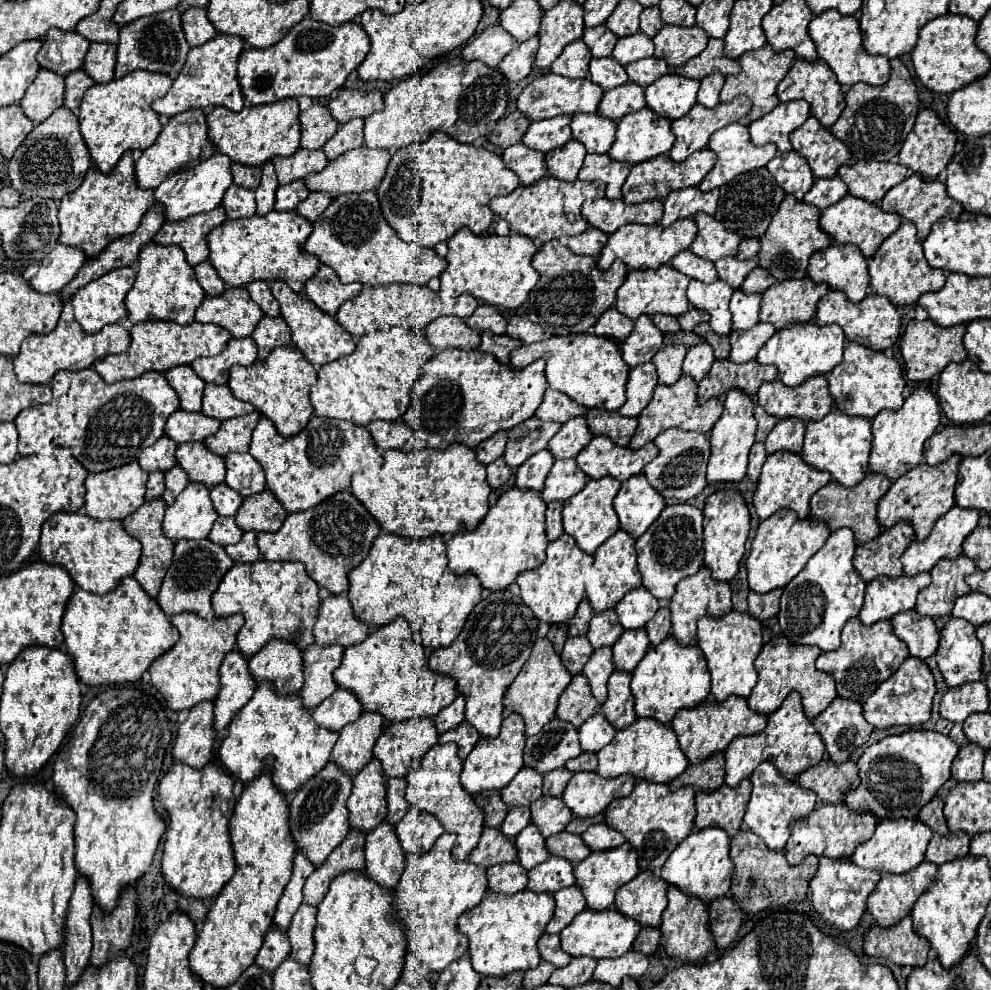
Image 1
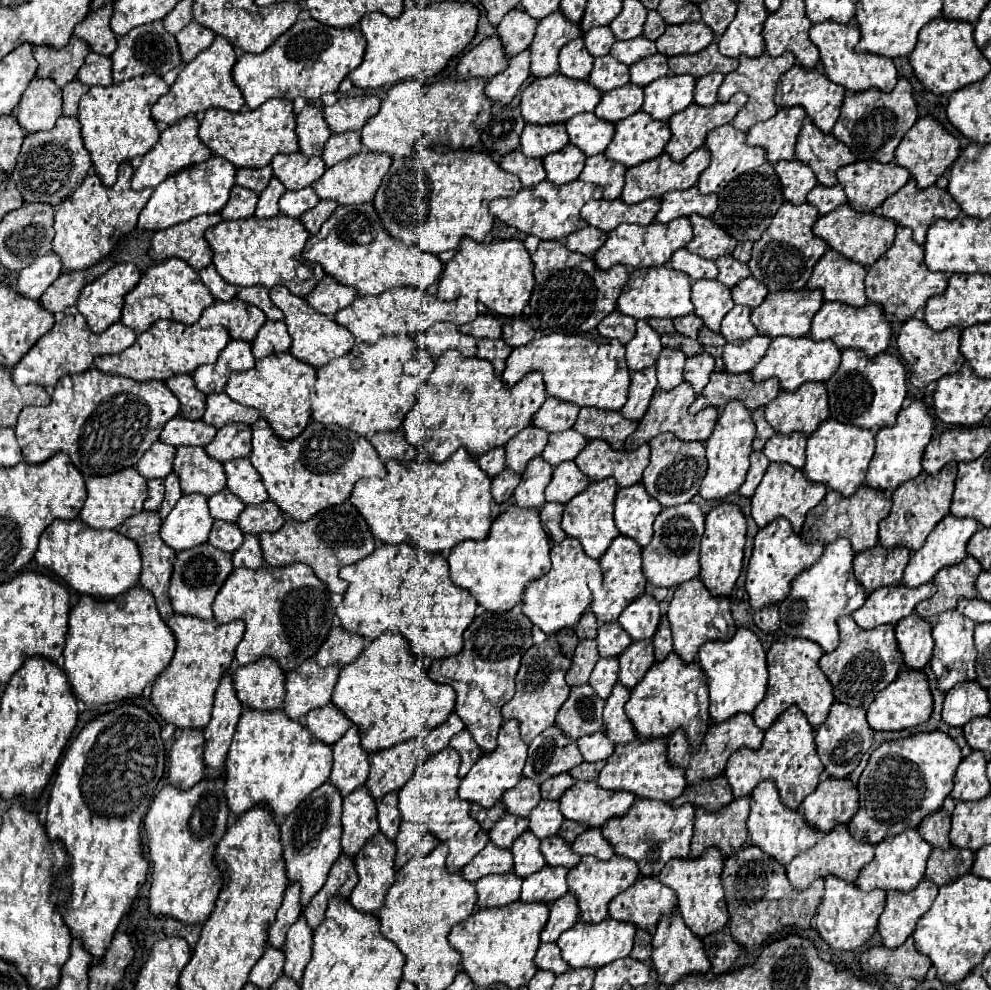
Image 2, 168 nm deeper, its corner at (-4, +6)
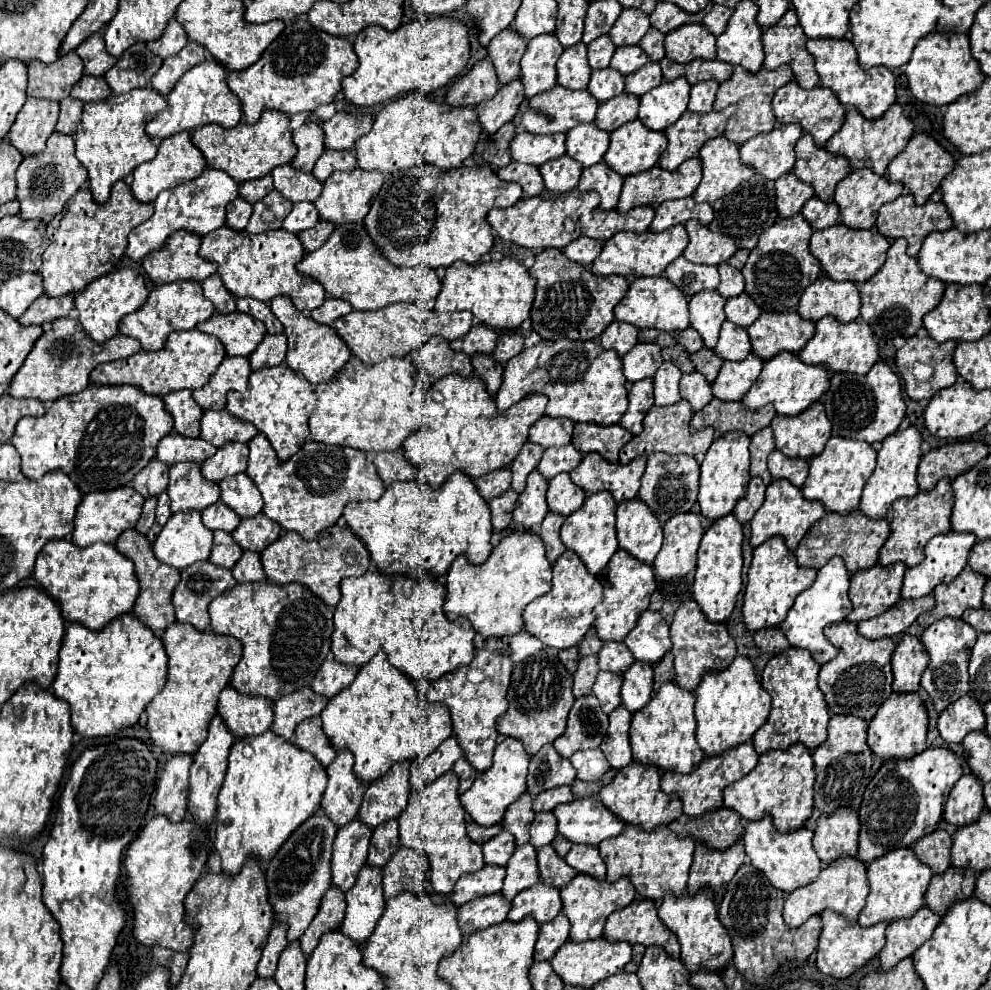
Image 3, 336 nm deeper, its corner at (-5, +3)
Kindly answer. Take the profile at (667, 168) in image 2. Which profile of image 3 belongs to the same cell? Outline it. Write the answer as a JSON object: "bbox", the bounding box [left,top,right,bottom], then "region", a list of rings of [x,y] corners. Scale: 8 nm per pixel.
{"bbox":[615,159,701,213],"region":[[[689,159],[687,163],[683,163],[683,167],[679,167],[677,171],[665,171],[661,167],[653,167],[645,173],[639,173],[639,175],[629,175],[625,177],[625,183],[623,183],[623,189],[621,189],[621,197],[619,197],[619,203],[615,207],[615,211],[619,213],[625,213],[633,207],[639,207],[639,205],[651,205],[651,207],[657,207],[663,203],[663,197],[665,199],[679,199],[679,197],[691,197],[693,191],[697,189],[697,185],[701,183],[701,159]]]}

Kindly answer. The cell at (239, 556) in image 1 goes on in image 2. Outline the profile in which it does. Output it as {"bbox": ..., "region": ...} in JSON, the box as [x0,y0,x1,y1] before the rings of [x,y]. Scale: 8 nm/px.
{"bbox":[232,534,264,568],"region":[[[244,534],[242,546],[232,554],[234,556],[234,566],[236,568],[260,568],[264,564],[262,560],[262,548],[260,548],[260,538],[254,534]]]}

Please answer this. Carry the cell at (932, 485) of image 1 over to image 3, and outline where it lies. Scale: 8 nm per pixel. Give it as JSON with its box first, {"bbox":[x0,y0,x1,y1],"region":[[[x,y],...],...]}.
{"bbox":[879,479,953,567],"region":[[[941,479],[935,489],[931,491],[921,491],[911,499],[897,499],[891,509],[891,535],[887,543],[881,549],[879,555],[879,565],[895,565],[903,563],[905,567],[919,565],[925,559],[925,545],[931,537],[935,535],[945,535],[951,531],[951,509],[953,509],[953,489],[951,489],[951,479]]]}

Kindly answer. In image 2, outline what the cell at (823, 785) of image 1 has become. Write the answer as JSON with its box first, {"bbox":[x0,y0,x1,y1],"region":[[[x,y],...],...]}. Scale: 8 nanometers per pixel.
{"bbox":[802,776,858,832],"region":[[[824,776],[820,780],[820,784],[816,786],[816,790],[812,794],[808,794],[802,802],[802,812],[804,818],[814,824],[818,830],[828,832],[830,828],[834,828],[834,824],[838,822],[850,822],[850,818],[854,816],[854,812],[858,810],[858,788],[850,778],[834,778],[834,776]]]}

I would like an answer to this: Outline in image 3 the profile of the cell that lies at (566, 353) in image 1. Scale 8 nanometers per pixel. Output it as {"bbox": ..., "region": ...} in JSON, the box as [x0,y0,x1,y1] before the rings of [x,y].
{"bbox":[495,339,627,427],"region":[[[557,339],[557,341],[539,341],[537,345],[525,349],[515,359],[505,365],[503,371],[503,385],[495,397],[497,413],[507,411],[521,399],[533,393],[545,393],[549,397],[547,415],[549,417],[565,417],[575,423],[597,423],[603,427],[617,425],[627,411],[627,379],[623,375],[621,357],[615,351],[603,349],[595,341],[571,341],[571,339]]]}

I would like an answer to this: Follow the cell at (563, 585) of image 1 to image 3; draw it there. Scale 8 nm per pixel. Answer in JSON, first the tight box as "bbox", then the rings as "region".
{"bbox":[525,551,603,649],"region":[[[565,551],[553,565],[553,587],[547,595],[541,595],[539,599],[533,599],[525,611],[525,629],[537,637],[545,647],[555,649],[569,649],[581,643],[583,635],[593,627],[595,605],[603,599],[603,587],[601,583],[585,571],[583,561],[573,553]]]}

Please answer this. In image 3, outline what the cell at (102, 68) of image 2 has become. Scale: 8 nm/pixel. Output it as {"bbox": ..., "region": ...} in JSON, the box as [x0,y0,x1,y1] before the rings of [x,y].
{"bbox":[71,75,111,103],"region":[[[83,75],[83,79],[79,83],[75,83],[75,87],[71,89],[71,97],[79,99],[81,103],[91,103],[91,101],[103,101],[111,95],[111,89],[107,87],[103,77],[91,77],[91,75]]]}

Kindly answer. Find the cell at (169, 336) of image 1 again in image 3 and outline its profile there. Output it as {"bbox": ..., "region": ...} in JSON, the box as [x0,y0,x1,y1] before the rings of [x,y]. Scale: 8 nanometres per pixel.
{"bbox":[91,331,225,395],"region":[[[177,331],[171,333],[161,351],[139,351],[129,359],[111,361],[95,367],[91,373],[91,383],[95,385],[133,385],[147,395],[167,395],[181,389],[199,389],[209,383],[217,367],[225,357],[223,345],[213,335],[203,335],[201,331]]]}

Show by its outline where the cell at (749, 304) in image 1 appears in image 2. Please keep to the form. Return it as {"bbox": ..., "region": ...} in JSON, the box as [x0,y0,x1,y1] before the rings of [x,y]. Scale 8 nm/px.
{"bbox":[720,304,756,342],"region":[[[736,304],[728,312],[728,316],[724,316],[720,332],[726,336],[728,342],[730,340],[738,340],[738,338],[750,338],[750,336],[756,334],[754,324],[750,322],[750,314],[752,314],[752,308]]]}

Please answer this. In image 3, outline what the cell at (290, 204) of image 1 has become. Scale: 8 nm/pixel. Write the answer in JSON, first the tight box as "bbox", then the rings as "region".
{"bbox":[283,203,319,235],"region":[[[295,203],[293,211],[283,219],[283,229],[299,235],[301,231],[315,227],[317,221],[319,221],[319,213],[315,211],[313,203]]]}

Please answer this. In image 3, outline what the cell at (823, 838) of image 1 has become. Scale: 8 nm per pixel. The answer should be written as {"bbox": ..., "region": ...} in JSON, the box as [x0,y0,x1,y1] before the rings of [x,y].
{"bbox":[783,859,867,929],"region":[[[837,859],[833,865],[827,865],[815,883],[809,883],[807,887],[799,887],[799,891],[793,891],[783,909],[783,919],[787,927],[795,929],[801,927],[811,915],[821,915],[825,909],[831,909],[847,919],[847,923],[855,923],[859,917],[859,911],[865,907],[867,897],[867,865],[863,865],[859,859]]]}

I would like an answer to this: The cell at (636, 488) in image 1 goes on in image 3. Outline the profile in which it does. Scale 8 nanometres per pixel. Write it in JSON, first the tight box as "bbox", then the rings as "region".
{"bbox":[617,499,663,565],"region":[[[631,499],[617,505],[617,539],[619,549],[651,565],[661,549],[663,531],[649,507],[641,499]]]}

